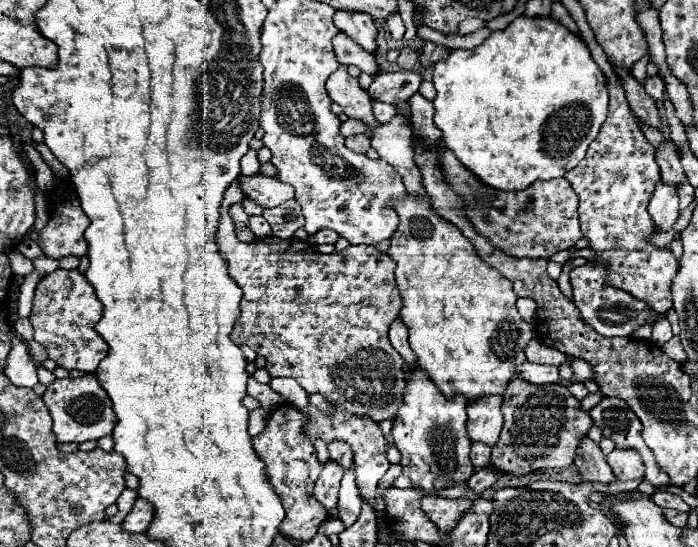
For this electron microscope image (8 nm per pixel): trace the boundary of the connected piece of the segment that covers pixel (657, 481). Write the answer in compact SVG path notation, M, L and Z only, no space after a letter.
M603 398L591 412L593 422L603 430L603 436L615 442L615 448L633 448L645 460L645 480L653 486L669 484L669 476L653 460L653 452L641 438L641 420L619 398Z

